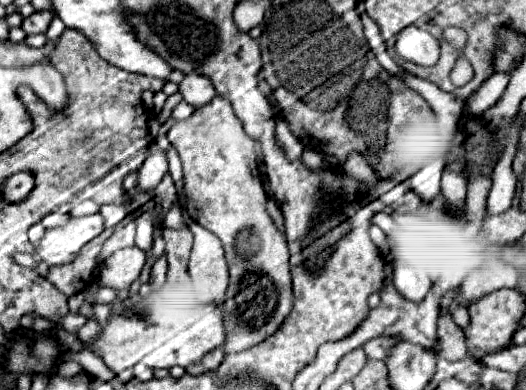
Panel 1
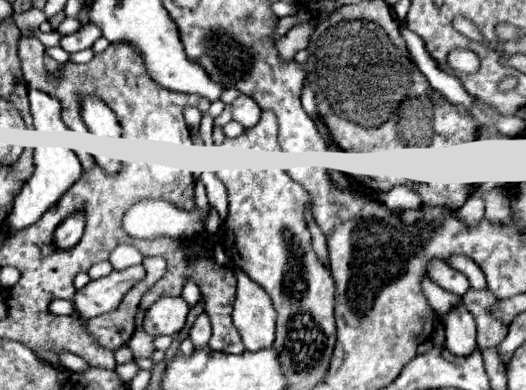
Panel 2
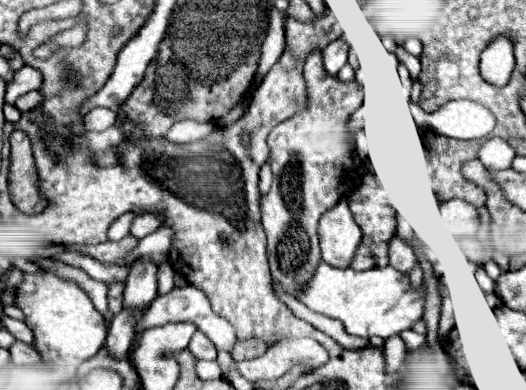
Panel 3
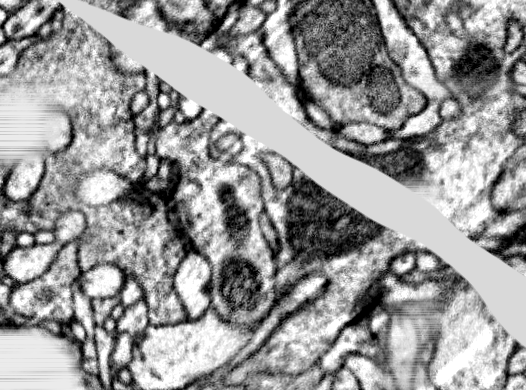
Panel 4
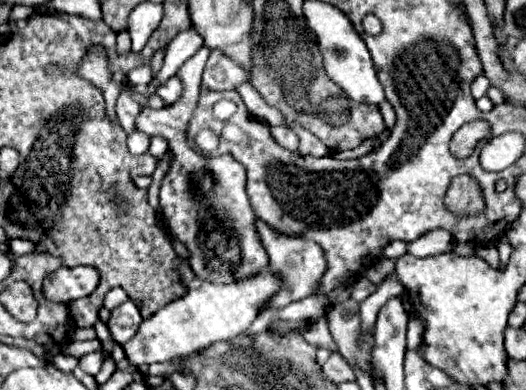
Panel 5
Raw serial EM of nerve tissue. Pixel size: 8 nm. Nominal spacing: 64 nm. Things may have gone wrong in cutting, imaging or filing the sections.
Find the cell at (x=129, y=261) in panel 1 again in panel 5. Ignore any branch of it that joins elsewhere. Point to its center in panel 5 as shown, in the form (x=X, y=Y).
(x=67, y=285)

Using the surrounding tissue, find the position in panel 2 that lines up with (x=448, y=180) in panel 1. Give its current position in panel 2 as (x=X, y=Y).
(x=494, y=219)

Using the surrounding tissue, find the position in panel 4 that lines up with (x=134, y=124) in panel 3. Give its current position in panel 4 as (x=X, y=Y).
(x=421, y=121)

